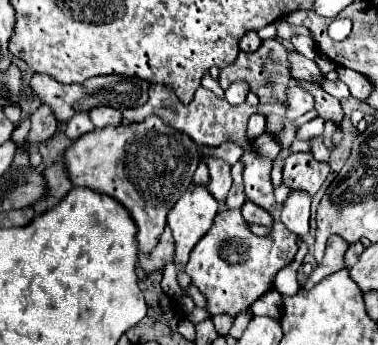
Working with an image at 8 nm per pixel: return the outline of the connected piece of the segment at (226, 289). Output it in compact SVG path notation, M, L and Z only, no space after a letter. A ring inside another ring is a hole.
M221 208L213 222L213 228L191 250L185 272L207 298L207 310L211 314L237 316L273 288L275 274L283 266L287 266L297 252L297 240L299 238L293 232L287 232L281 220L275 220L275 240L269 236L259 238L249 230L249 224L243 220L241 210Z

